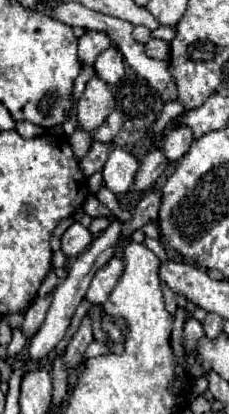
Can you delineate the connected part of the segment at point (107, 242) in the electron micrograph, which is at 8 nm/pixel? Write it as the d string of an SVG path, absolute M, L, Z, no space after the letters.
M112 222L98 238L94 238L94 242L88 246L88 250L82 252L82 254L74 260L74 264L72 264L72 268L70 268L70 272L68 272L68 278L66 278L60 286L56 286L56 290L54 290L54 300L52 300L52 304L50 304L50 310L48 310L48 314L46 314L44 324L40 326L40 330L36 332L36 336L32 338L32 344L30 344L30 358L34 358L34 360L44 358L44 356L46 356L50 350L54 350L56 344L64 338L64 334L66 334L66 330L68 330L68 326L70 326L70 318L74 316L76 306L84 300L86 290L88 290L88 286L90 286L90 282L92 282L96 270L102 268L102 266L116 254L118 238L120 238L120 222Z

